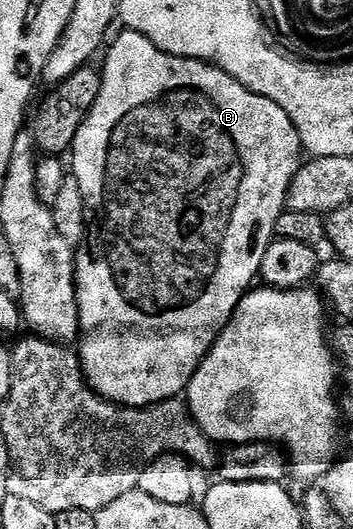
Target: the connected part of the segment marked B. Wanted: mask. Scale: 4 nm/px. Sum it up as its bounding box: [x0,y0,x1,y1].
[71,29,303,406]

